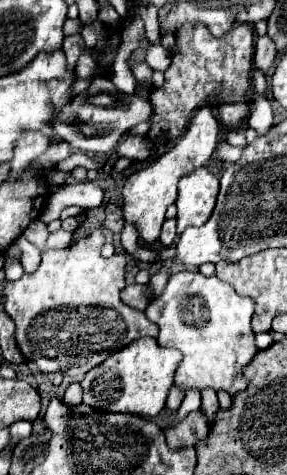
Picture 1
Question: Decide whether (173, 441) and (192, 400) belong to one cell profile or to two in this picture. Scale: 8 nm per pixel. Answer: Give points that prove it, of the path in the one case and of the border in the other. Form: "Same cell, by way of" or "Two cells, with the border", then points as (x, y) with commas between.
Two cells, with the border (171, 423), (177, 424), (177, 422), (181, 422), (181, 420), (183, 420), (183, 418), (185, 418), (185, 416), (189, 414), (189, 412), (200, 411)

